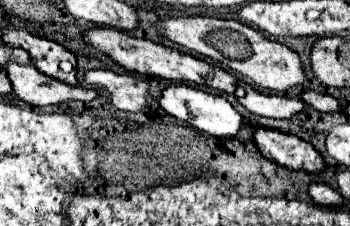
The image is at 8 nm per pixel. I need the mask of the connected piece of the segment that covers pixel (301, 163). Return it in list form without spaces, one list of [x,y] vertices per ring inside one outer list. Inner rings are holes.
[[[258,129],[254,141],[266,159],[276,161],[290,171],[322,173],[326,169],[324,157],[316,151],[316,147],[312,147],[312,143],[304,143],[288,133]]]

